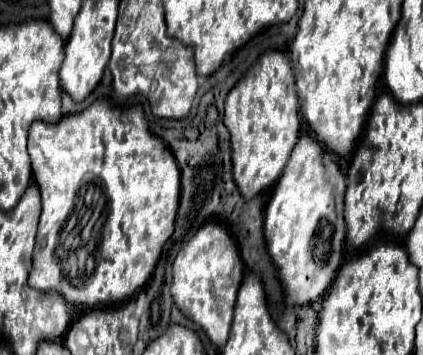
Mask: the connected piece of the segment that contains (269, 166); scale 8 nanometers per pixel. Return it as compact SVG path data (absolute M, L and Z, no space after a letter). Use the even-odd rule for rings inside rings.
M266 51L260 61L248 69L226 97L224 123L230 131L232 177L242 197L252 199L278 181L300 133L294 71L284 53Z

